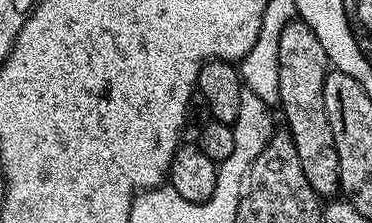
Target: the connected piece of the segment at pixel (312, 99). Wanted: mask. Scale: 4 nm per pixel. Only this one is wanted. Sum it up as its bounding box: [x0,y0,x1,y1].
[280,20,341,200]

